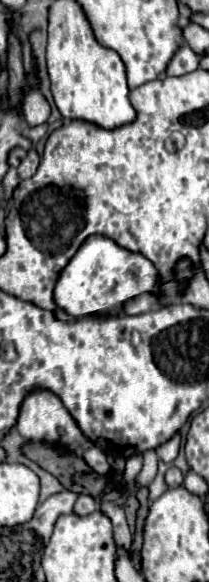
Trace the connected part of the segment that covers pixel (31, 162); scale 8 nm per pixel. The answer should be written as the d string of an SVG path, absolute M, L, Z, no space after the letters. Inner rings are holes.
M29 150L29 154L23 158L23 162L19 164L19 168L17 168L17 172L19 172L19 178L31 178L35 172L37 172L37 168L39 168L39 154L35 152L35 150Z

